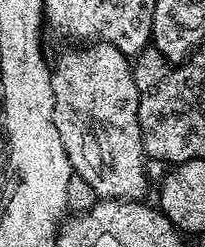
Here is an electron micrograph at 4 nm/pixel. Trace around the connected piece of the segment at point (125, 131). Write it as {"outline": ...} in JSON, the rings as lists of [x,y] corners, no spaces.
{"outline":[[[98,41],[90,44],[86,53],[65,53],[58,59],[57,65],[52,66],[53,75],[53,118],[55,119],[55,131],[59,131],[59,139],[63,139],[63,151],[67,151],[67,159],[71,163],[74,174],[82,176],[91,187],[97,192],[98,198],[116,199],[119,201],[140,201],[149,189],[149,177],[145,174],[145,164],[147,158],[143,139],[141,138],[141,124],[139,123],[139,103],[141,102],[141,92],[137,90],[137,84],[133,78],[133,65],[130,58],[124,53],[120,53],[114,45],[107,44],[106,41]]]}

